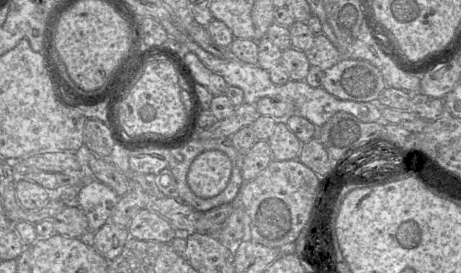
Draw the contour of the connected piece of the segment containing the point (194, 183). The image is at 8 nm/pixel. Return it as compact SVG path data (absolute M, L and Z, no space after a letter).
M207 150L191 163L187 184L197 197L213 198L227 187L231 175L231 159L220 150Z

